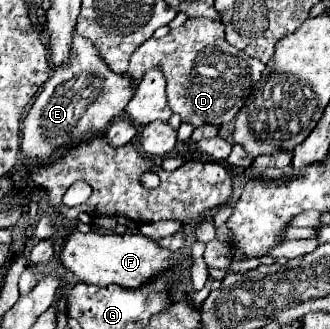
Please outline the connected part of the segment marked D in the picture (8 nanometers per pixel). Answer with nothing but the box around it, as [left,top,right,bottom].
[127,18,265,126]

